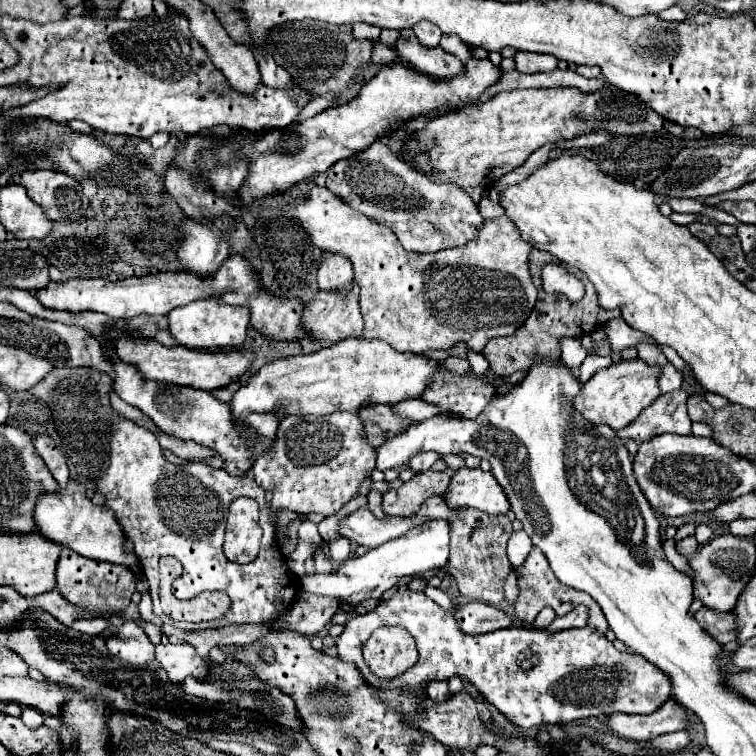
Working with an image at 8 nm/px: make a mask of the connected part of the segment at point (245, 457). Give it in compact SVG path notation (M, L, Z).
M113 352L111 362L115 366L115 390L125 402L137 406L165 434L171 434L179 440L193 440L197 444L211 448L223 460L223 470L229 476L247 476L253 468L253 462L261 454L269 452L269 448L273 448L281 422L277 414L251 412L245 418L233 418L231 406L217 400L211 392L189 386L183 388L161 382L147 382L133 366L121 362Z

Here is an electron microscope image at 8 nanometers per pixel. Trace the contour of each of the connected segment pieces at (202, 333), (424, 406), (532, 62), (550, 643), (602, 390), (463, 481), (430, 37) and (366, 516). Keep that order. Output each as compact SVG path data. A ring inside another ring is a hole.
M217 296L195 300L193 304L175 308L167 314L171 324L171 336L187 348L239 348L247 338L251 310L245 306L223 306Z
M413 398L413 400L403 400L403 402L397 402L393 406L393 410L399 414L399 416L407 416L409 420L425 420L425 418L431 418L435 414L439 414L439 408L437 406L431 406L419 398Z
M517 52L515 64L517 64L517 70L525 72L525 74L553 72L557 68L557 58L555 56L541 56L541 54L533 54L533 52Z
M411 590L397 592L389 600L379 602L371 612L363 614L363 616L355 616L345 624L345 630L337 640L339 658L343 662L355 664L371 688L407 690L407 692L415 690L417 702L413 702L413 706L423 702L429 682L441 682L441 680L459 676L463 680L467 680L469 684L473 684L491 706L495 706L511 724L515 724L519 728L533 728L533 726L539 726L541 722L563 724L563 722L571 722L571 720L579 720L579 718L613 714L613 712L649 714L649 712L655 712L671 696L669 678L659 668L653 668L653 664L645 662L643 656L629 654L629 652L617 652L615 646L605 636L597 636L597 632L593 632L589 626L563 630L553 636L547 634L547 630L535 630L535 628L525 628L525 626L497 630L497 632L489 632L489 634L481 634L481 636L465 636L463 632L459 632L453 614L455 614L455 608L451 612L445 612L441 606L437 606L433 600L429 600L425 594L411 592ZM391 624L405 626L411 632L411 636L417 642L419 660L417 660L415 668L409 670L405 676L401 676L397 680L383 682L383 680L373 678L373 674L369 672L367 664L363 662L361 648L369 640L369 636L375 628L391 626Z
M639 358L611 364L599 372L595 372L593 378L583 386L583 390L579 392L579 396L575 400L575 408L589 422L607 424L613 430L625 428L641 414L643 408L651 406L661 396L659 374L661 374L661 368L649 366L647 362L643 362Z
M481 468L457 470L443 494L443 500L451 510L463 506L479 508L489 514L505 514L509 510L507 496L499 482L491 472L483 472Z
M415 24L415 26L413 26L413 32L417 34L421 46L425 46L425 48L435 48L435 46L439 46L441 30L439 30L439 28L433 28L433 24Z
M355 510L343 518L337 532L339 536L349 538L351 542L363 544L367 548L375 548L381 546L383 542L403 536L413 526L425 524L427 520L429 518L417 518L417 516L409 516L409 518L389 516L387 520L379 520L369 510Z

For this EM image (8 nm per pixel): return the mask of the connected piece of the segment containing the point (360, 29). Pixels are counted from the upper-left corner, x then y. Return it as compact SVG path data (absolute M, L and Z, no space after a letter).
M357 22L353 24L353 36L355 38L361 38L361 40L371 40L375 42L381 34L381 28L373 26L373 24L365 24L365 22Z

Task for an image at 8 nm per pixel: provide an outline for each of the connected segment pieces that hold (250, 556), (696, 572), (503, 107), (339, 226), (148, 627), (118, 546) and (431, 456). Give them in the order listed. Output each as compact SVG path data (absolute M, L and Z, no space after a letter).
M237 498L229 508L223 552L231 562L249 564L255 560L261 544L259 506L251 498Z
M723 534L701 546L695 556L691 556L689 566L693 570L691 582L693 582L693 598L701 600L703 606L731 612L733 604L737 602L737 596L745 588L749 576L753 574L755 564L755 548L751 538L737 538L733 534Z
M613 86L601 88L595 92L581 92L579 88L543 88L543 90L511 90L493 96L483 104L469 104L461 110L451 110L443 116L433 118L423 130L407 142L409 156L407 162L417 152L427 152L435 168L435 178L439 182L457 182L475 204L481 196L507 172L521 166L537 148L545 144L555 144L561 140L573 140L587 132L607 132L611 136L641 136L663 130L665 118L661 118L647 102L641 102L637 96L617 90Z
M315 186L309 198L291 198L281 208L291 214L305 234L323 252L345 256L355 270L355 282L361 288L361 314L365 320L363 338L383 340L399 352L423 352L423 350L449 350L455 342L465 342L471 350L481 352L487 340L497 336L511 336L529 318L537 302L537 288L529 272L529 252L533 244L523 240L519 228L501 218L483 220L477 236L453 250L441 250L433 254L407 252L391 228L369 220L365 214L343 204L327 188Z
M141 621L139 622L139 626L144 630L144 632L148 635L149 639L153 644L159 644L161 642L162 632L160 628L151 622Z
M69 482L69 488L59 490L57 494L45 494L39 498L37 508L33 512L39 532L57 544L63 544L77 554L91 558L91 560L101 560L101 562L111 562L111 564L125 564L131 568L135 574L141 572L141 558L135 552L125 550L125 532L123 526L119 524L115 512L111 512L105 506L95 506L87 496L85 488L77 482Z
M421 452L417 456L411 458L411 462L407 464L407 468L413 468L415 472L425 472L433 466L433 462L439 460L439 454L437 452Z

